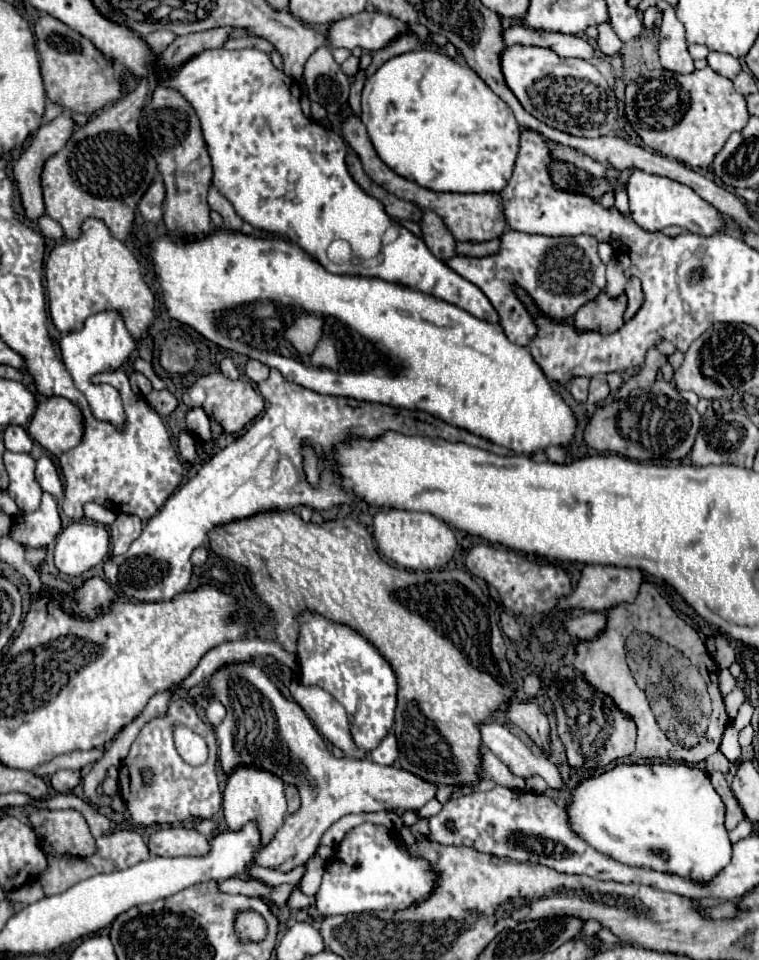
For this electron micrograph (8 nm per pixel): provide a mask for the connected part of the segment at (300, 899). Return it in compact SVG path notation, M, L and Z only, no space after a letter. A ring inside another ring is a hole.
M295 891L295 893L289 897L287 903L289 903L291 909L305 909L305 907L309 907L309 905L315 903L315 897L307 897L307 895L303 895L301 891Z

